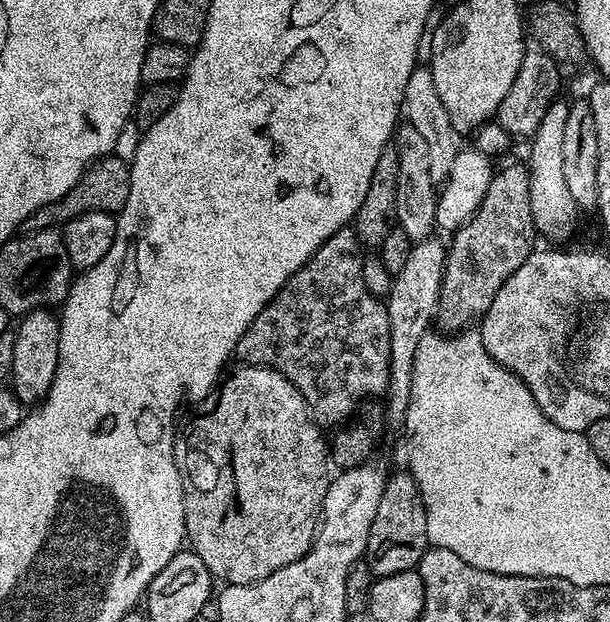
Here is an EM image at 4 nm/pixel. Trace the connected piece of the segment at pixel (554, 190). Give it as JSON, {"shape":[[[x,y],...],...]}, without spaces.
{"shape":[[[556,100],[547,107],[537,132],[531,135],[529,139],[531,151],[528,152],[527,159],[525,159],[531,175],[529,194],[536,231],[553,238],[557,241],[554,243],[557,244],[566,243],[563,241],[570,236],[571,231],[575,228],[575,221],[581,217],[581,211],[576,206],[572,194],[569,193],[569,187],[565,181],[565,172],[561,168],[561,136],[565,136],[565,120],[570,111],[570,105],[566,101],[563,103],[562,100]]]}

